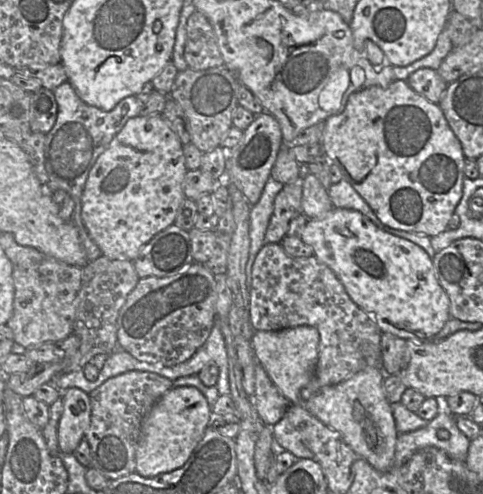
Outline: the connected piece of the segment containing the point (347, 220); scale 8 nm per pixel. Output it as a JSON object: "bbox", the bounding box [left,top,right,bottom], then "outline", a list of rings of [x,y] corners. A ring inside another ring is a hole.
{"bbox":[300,207,451,342],"outline":[[[334,207],[323,218],[308,219],[308,223],[300,238],[305,244],[313,248],[316,258],[326,264],[337,275],[353,302],[363,309],[377,323],[382,333],[391,333],[400,338],[412,340],[414,342],[424,342],[435,337],[443,329],[446,322],[451,318],[450,300],[438,281],[433,259],[431,259],[422,247],[407,239],[383,231],[361,212]]]}

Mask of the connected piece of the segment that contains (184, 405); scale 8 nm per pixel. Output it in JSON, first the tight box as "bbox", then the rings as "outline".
{"bbox":[135,387,211,477],"outline":[[[173,387],[166,392],[143,419],[135,472],[143,477],[155,477],[182,467],[203,438],[211,412],[207,399],[196,387]]]}

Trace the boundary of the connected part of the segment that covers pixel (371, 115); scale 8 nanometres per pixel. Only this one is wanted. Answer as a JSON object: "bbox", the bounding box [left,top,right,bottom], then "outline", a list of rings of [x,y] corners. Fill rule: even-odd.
{"bbox":[321,79,466,237],"outline":[[[395,79],[387,88],[370,86],[352,93],[343,110],[336,115],[330,116],[325,121],[321,144],[325,150],[325,156],[339,167],[343,173],[343,178],[353,186],[383,224],[394,229],[417,235],[427,235],[428,237],[437,236],[448,230],[448,223],[463,193],[464,162],[466,157],[464,156],[461,142],[450,128],[439,104],[429,101],[422,94],[414,91],[406,80]]]}

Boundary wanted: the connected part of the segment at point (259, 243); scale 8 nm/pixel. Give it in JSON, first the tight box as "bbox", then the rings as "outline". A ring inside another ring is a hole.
{"bbox":[246,177,284,294],"outline":[[[270,177],[262,196],[258,203],[251,208],[250,213],[250,251],[246,265],[246,287],[250,294],[252,289],[252,270],[256,257],[264,246],[264,238],[269,226],[273,211],[274,202],[277,194],[283,189],[284,184]]]}

